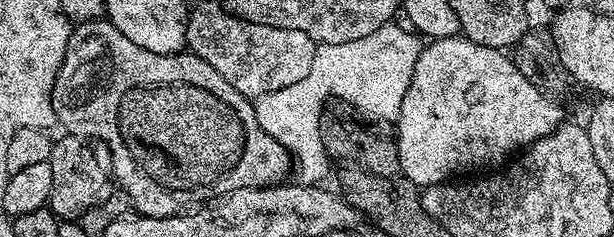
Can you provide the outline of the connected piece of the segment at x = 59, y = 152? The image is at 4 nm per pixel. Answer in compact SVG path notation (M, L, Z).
M67 133L61 134L61 139L57 138L52 144L52 152L49 155L47 163L50 165L50 173L54 173L54 185L50 185L50 197L47 206L56 218L61 221L76 221L81 215L86 214L90 209L100 207L114 193L114 179L110 174L109 168L96 160L96 155L91 151L93 149L85 140Z

